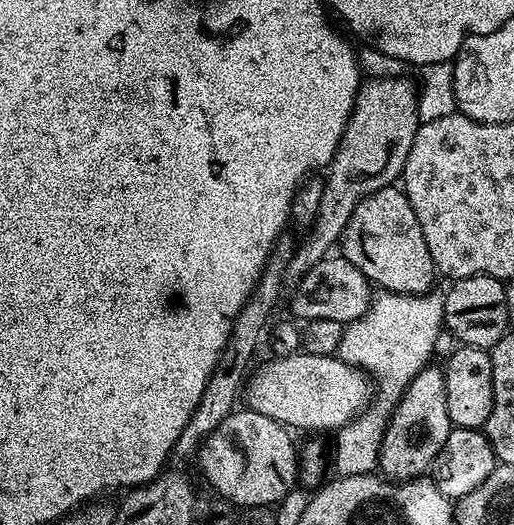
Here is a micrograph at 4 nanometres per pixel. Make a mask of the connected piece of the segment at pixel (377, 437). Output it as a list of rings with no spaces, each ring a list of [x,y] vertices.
[[[437,290],[412,296],[406,292],[378,291],[370,299],[369,308],[359,319],[344,325],[342,340],[336,357],[353,368],[359,368],[371,377],[375,395],[364,412],[355,416],[351,423],[336,429],[337,441],[331,444],[331,468],[337,476],[367,474],[378,467],[381,443],[389,417],[397,409],[397,403],[405,388],[430,363],[433,347],[437,344],[445,322],[445,297]]]

